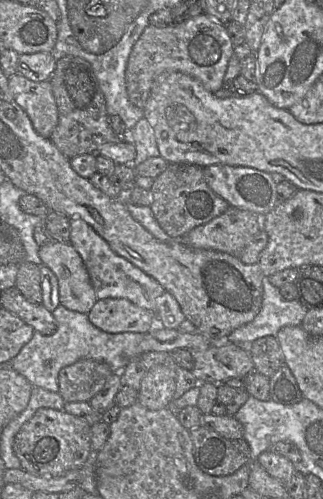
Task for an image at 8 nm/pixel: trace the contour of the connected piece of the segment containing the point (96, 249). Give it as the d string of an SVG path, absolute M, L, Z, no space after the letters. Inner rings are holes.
M81 218L70 219L70 243L81 256L96 297L99 300L124 298L141 308L155 313L157 298L166 291L163 286L130 261L117 255L109 244Z

